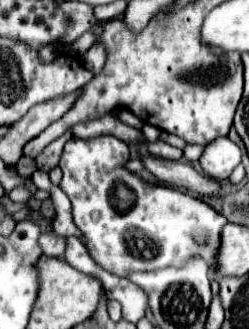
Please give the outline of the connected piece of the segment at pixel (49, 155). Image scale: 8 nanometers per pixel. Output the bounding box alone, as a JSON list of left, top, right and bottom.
[37,138,63,172]

